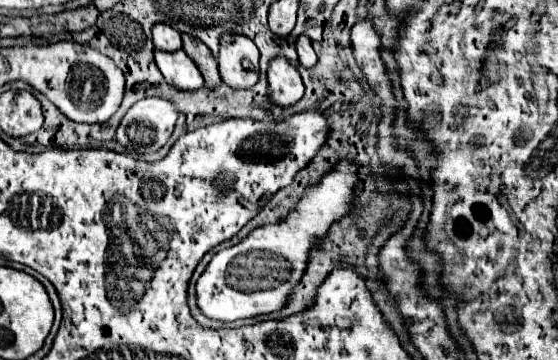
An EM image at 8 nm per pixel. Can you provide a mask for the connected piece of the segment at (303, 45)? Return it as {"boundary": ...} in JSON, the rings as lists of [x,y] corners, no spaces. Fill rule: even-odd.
{"boundary":[[[302,33],[298,39],[296,39],[296,51],[298,51],[298,57],[300,57],[300,65],[310,69],[316,65],[316,51],[312,47],[312,41],[306,33]]]}

